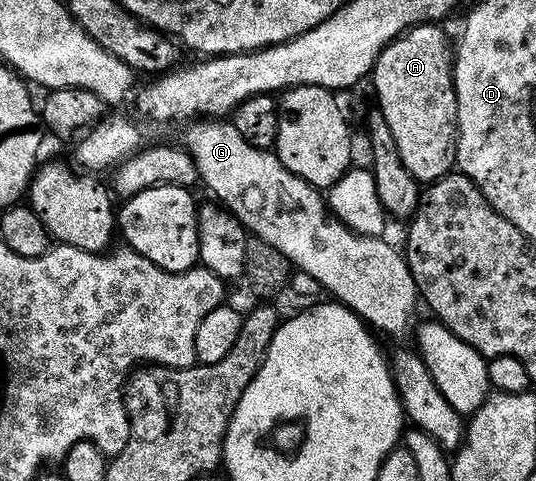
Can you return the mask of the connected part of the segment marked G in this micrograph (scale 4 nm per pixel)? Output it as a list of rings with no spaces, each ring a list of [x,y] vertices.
[[[201,118],[188,127],[183,147],[193,155],[200,183],[205,183],[218,196],[216,199],[233,213],[233,217],[245,227],[246,233],[267,242],[267,246],[275,246],[275,250],[279,250],[279,254],[283,254],[283,258],[287,258],[296,271],[305,272],[319,282],[322,290],[326,293],[329,291],[334,301],[350,308],[370,329],[379,328],[387,335],[394,336],[397,342],[408,341],[405,339],[414,335],[413,315],[417,312],[417,304],[419,308],[419,293],[404,255],[398,249],[396,252],[381,236],[363,236],[348,228],[342,220],[331,219],[326,197],[318,189],[287,170],[287,166],[283,166],[272,151],[251,146],[251,142],[247,142],[247,138],[243,138],[243,134],[239,134],[228,119]]]

